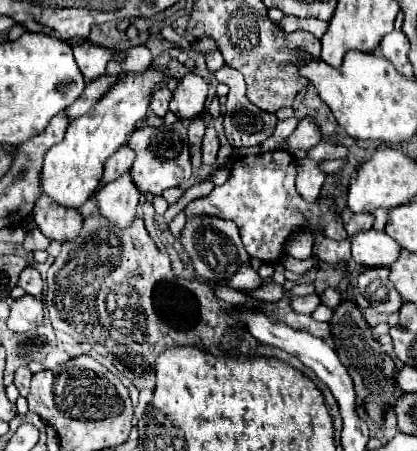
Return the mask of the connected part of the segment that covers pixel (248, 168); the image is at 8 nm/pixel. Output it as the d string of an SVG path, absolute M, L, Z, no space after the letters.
M270 150L258 156L242 156L232 164L230 178L206 196L192 200L186 206L188 220L200 216L214 216L230 220L238 226L242 244L250 258L274 264L284 258L284 246L302 230L318 230L332 240L346 240L348 234L342 226L338 206L332 196L320 196L316 202L306 202L296 190L296 160L286 150Z

